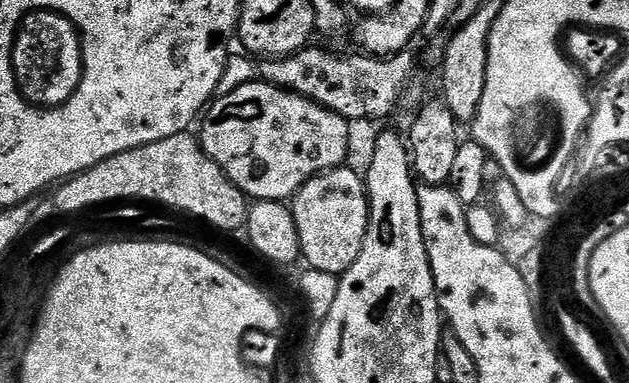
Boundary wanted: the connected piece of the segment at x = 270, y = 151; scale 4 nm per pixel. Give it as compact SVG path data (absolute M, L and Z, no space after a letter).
M253 82L238 86L234 94L216 96L203 113L199 128L198 139L204 152L211 160L218 162L226 178L230 178L230 182L234 182L234 186L238 186L238 190L253 201L287 201L319 172L329 172L331 168L341 167L347 161L344 159L348 156L349 121L318 106L318 102L310 98L302 98L287 92L285 88L276 88L273 84Z

